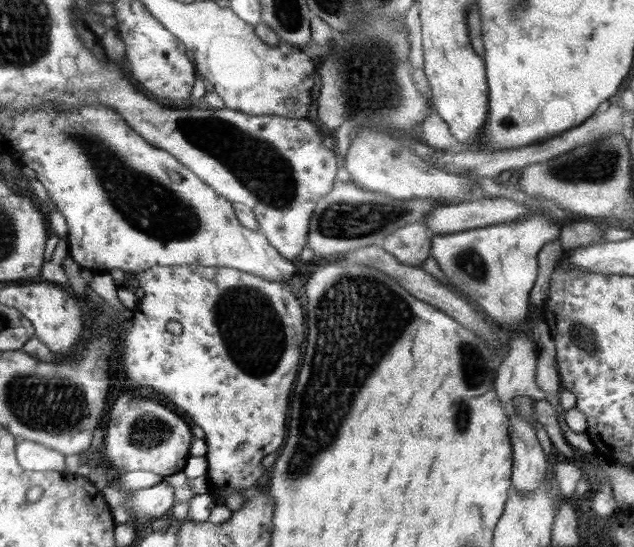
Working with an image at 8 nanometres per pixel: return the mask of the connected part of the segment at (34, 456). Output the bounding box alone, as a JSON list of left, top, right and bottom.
[16,439,65,472]

